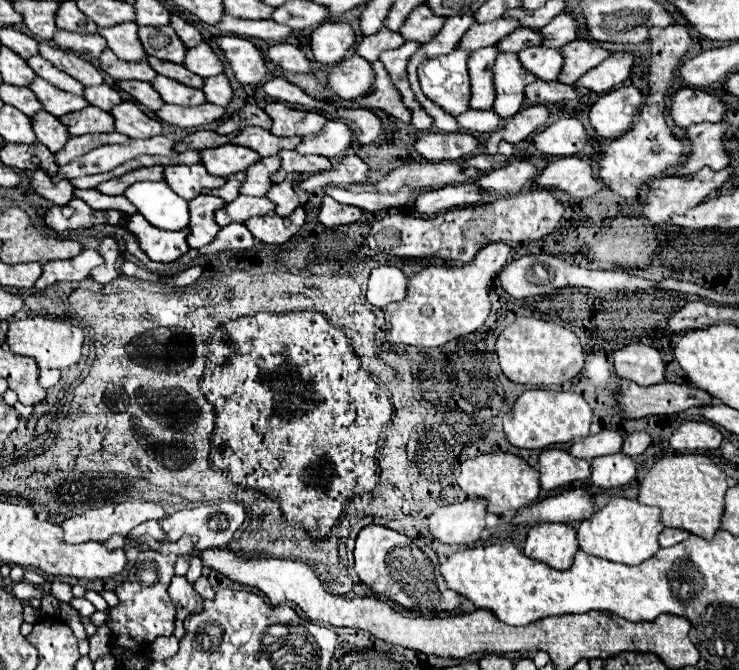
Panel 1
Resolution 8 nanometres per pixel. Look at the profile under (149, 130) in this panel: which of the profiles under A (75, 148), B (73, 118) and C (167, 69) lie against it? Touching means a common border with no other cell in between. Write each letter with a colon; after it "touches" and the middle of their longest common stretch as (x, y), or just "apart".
A: touches (122, 134)
B: touches (113, 120)
C: apart

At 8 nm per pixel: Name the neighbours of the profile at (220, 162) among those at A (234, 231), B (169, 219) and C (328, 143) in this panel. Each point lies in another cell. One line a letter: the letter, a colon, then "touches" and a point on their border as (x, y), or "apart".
A: apart
B: apart
C: apart

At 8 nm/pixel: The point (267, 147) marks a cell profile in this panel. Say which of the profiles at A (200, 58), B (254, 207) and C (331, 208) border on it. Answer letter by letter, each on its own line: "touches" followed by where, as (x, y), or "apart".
A: apart
B: apart
C: apart

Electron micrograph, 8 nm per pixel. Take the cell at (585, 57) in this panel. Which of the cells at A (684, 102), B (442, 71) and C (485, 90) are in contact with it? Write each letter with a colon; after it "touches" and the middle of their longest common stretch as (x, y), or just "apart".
A: apart
B: apart
C: apart

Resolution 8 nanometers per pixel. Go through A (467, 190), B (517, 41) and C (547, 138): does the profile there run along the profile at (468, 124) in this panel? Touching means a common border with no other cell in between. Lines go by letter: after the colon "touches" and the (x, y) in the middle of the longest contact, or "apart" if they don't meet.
A: apart
B: apart
C: apart

